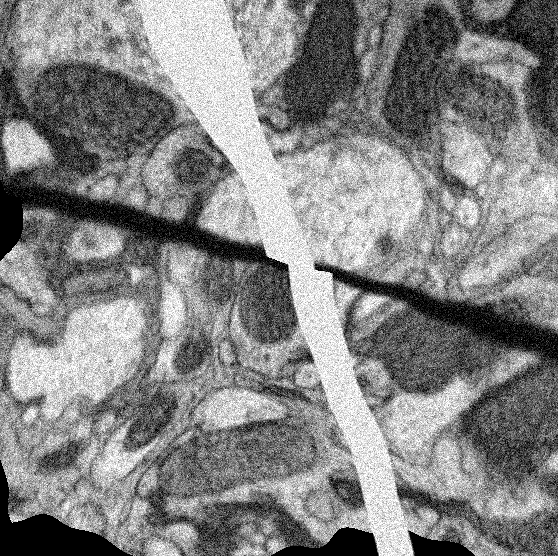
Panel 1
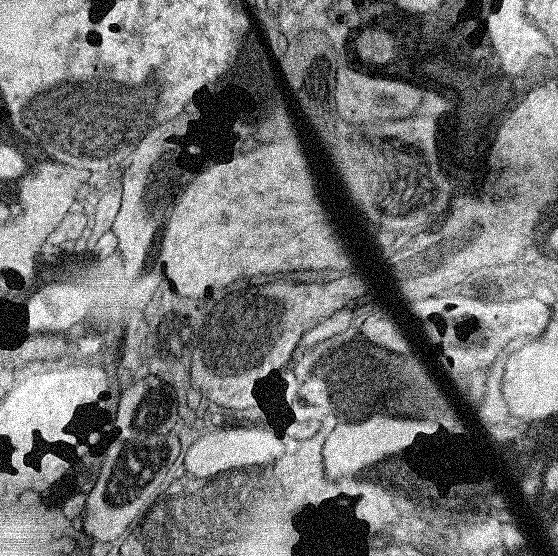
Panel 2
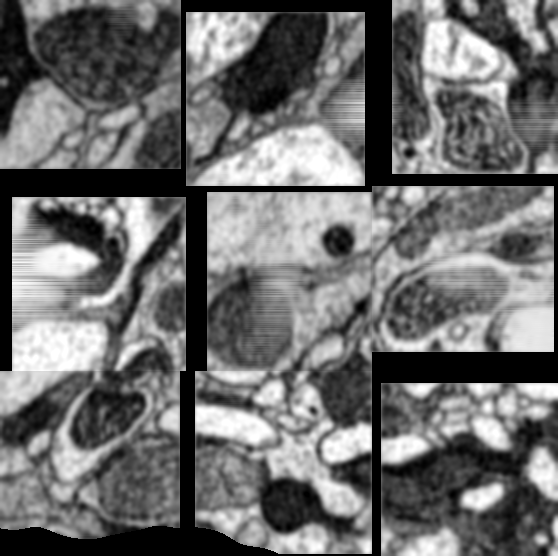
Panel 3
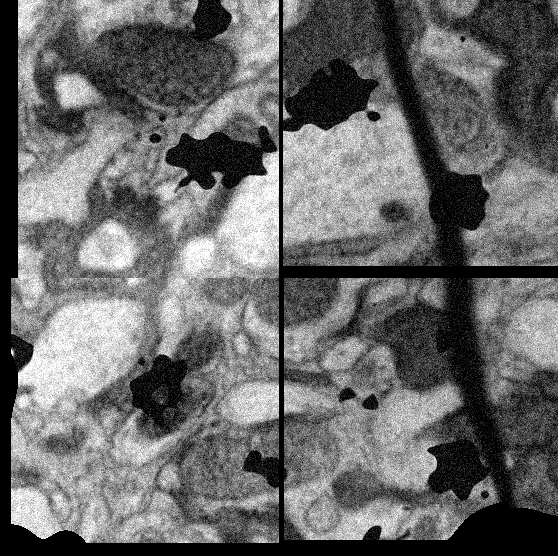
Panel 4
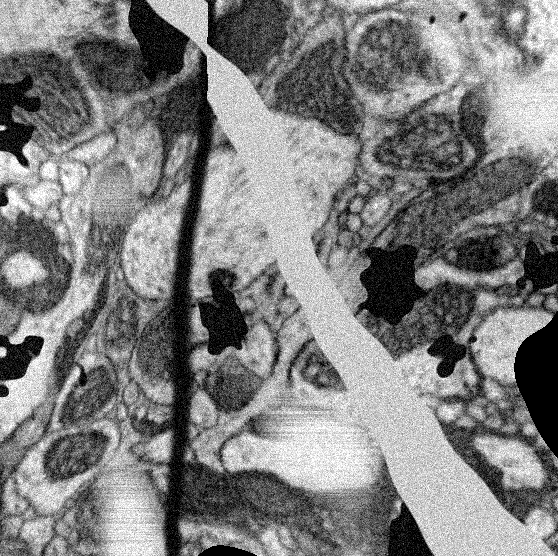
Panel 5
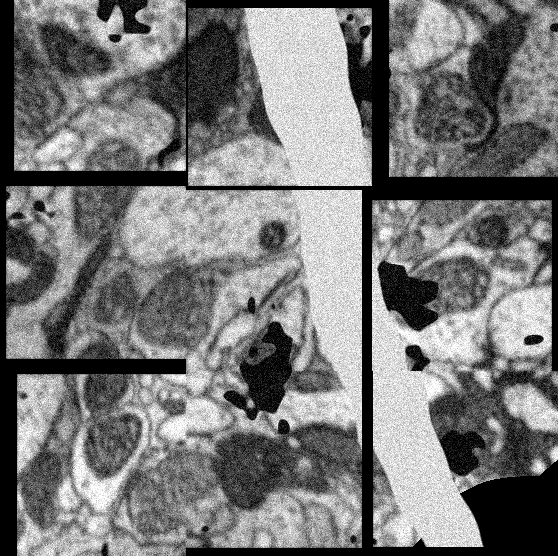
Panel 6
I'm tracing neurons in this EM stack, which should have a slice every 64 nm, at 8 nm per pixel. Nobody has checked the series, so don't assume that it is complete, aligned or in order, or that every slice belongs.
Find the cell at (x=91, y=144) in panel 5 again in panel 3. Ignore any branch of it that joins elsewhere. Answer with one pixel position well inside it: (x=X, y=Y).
(x=119, y=119)

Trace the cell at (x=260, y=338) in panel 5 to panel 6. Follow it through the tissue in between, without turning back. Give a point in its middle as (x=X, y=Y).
(x=287, y=322)

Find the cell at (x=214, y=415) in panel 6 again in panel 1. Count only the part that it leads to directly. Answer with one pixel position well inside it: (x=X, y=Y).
(x=224, y=410)

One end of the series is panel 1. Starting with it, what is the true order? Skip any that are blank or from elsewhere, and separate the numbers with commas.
1, 4, 2, 3, 6, 5

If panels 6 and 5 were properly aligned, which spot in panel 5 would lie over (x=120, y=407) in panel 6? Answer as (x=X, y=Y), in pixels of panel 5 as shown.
(x=95, y=422)

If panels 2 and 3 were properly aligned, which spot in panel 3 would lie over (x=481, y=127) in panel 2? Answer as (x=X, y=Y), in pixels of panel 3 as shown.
(x=544, y=99)

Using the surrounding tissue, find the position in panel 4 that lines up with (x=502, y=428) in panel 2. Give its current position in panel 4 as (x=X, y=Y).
(x=524, y=373)

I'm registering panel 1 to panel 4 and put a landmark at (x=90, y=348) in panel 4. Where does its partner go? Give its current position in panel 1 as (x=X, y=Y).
(x=101, y=351)

